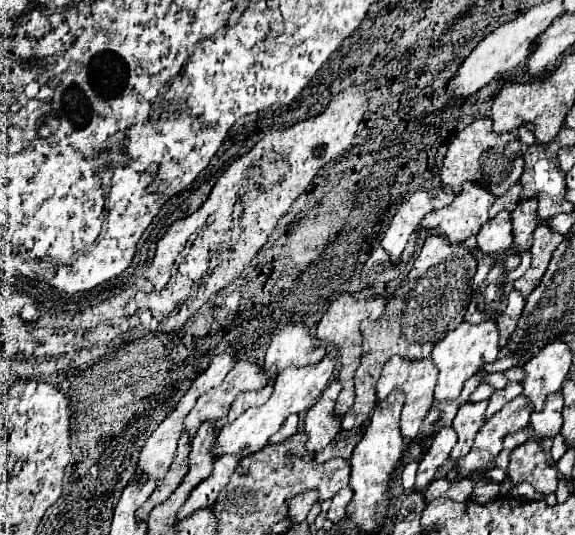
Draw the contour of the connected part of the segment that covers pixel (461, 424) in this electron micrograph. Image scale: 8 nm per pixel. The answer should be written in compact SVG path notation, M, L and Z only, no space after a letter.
M467 402L459 408L457 416L453 418L453 428L459 436L459 442L455 444L455 450L451 450L451 460L457 460L459 456L465 456L471 446L473 446L473 438L477 434L477 430L483 426L483 414L485 414L485 408L487 408L487 402Z

